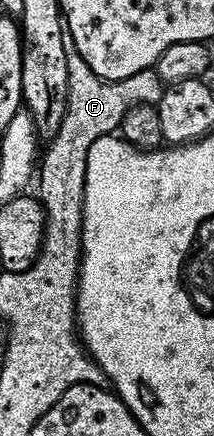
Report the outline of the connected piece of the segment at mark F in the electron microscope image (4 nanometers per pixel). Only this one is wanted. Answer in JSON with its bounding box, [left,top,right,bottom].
[40,25,164,168]

